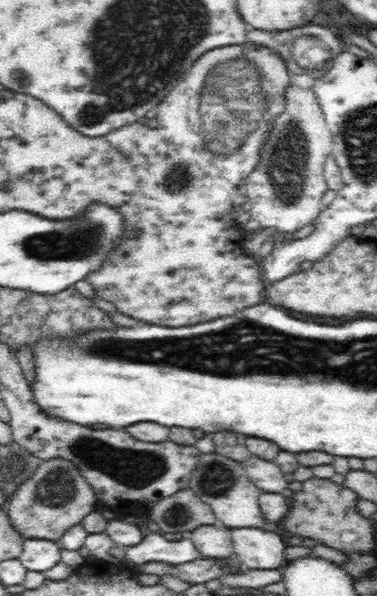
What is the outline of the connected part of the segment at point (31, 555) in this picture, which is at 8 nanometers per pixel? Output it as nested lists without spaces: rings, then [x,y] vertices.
[[[26,538],[18,559],[28,571],[45,573],[61,562],[59,550],[55,540]]]

